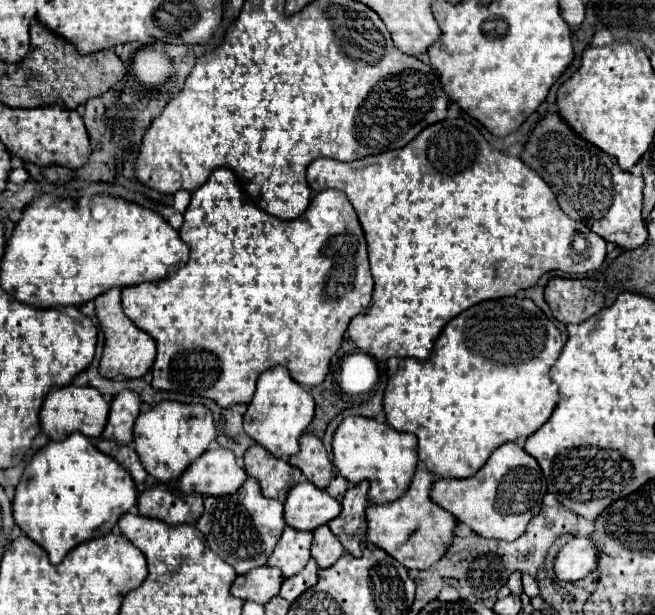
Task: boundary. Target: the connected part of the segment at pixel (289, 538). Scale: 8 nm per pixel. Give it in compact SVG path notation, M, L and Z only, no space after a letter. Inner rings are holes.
M286 527L274 553L268 557L268 565L278 567L284 577L296 575L310 559L310 543L312 533L298 531L294 527Z

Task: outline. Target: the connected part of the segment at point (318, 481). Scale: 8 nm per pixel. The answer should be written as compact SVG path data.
M304 433L300 437L300 453L290 457L290 463L298 467L304 477L320 489L326 489L332 479L332 461L316 435Z

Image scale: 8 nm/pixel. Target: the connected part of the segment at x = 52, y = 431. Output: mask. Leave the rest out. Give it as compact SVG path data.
M76 385L58 387L58 389L52 389L44 399L44 405L40 411L42 431L52 441L62 441L64 437L68 437L74 431L80 431L86 437L96 439L102 435L102 429L108 419L108 409L110 405L106 403L106 399L100 395L96 387L76 387Z

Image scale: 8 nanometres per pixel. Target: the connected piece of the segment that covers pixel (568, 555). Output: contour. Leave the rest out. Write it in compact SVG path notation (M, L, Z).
M574 537L560 549L560 557L556 557L556 577L562 581L584 579L596 569L598 557L600 549L592 537Z

